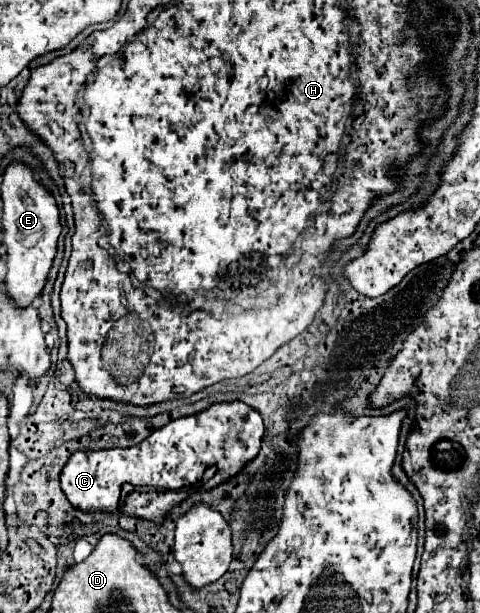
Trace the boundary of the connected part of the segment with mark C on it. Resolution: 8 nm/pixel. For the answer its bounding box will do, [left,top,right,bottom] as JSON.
[61,402,263,524]

